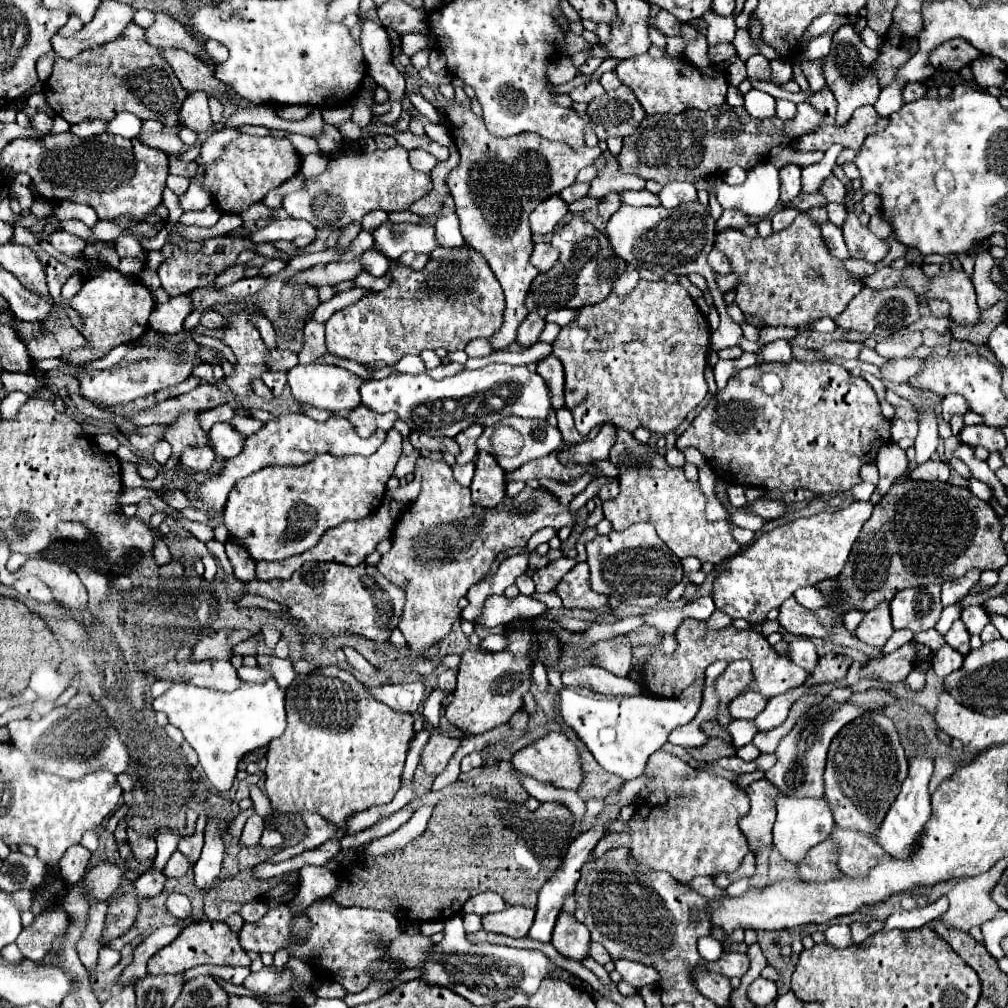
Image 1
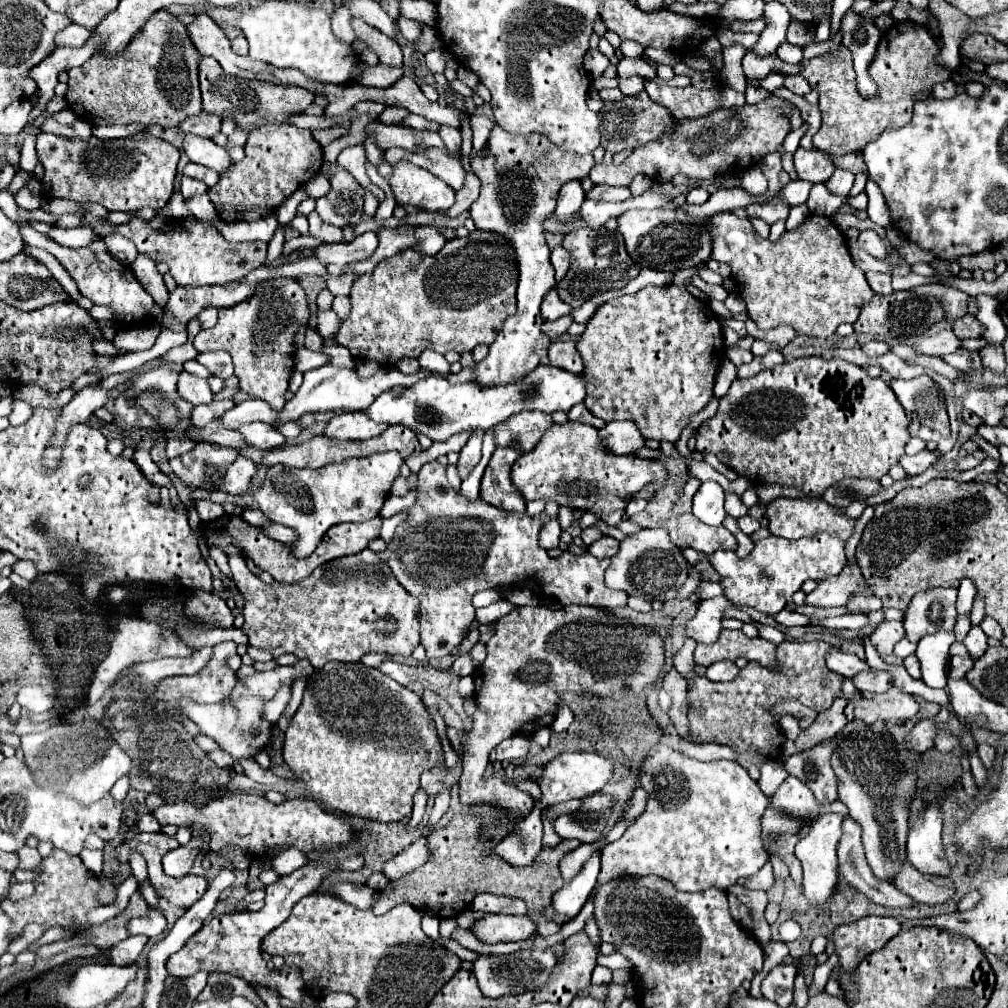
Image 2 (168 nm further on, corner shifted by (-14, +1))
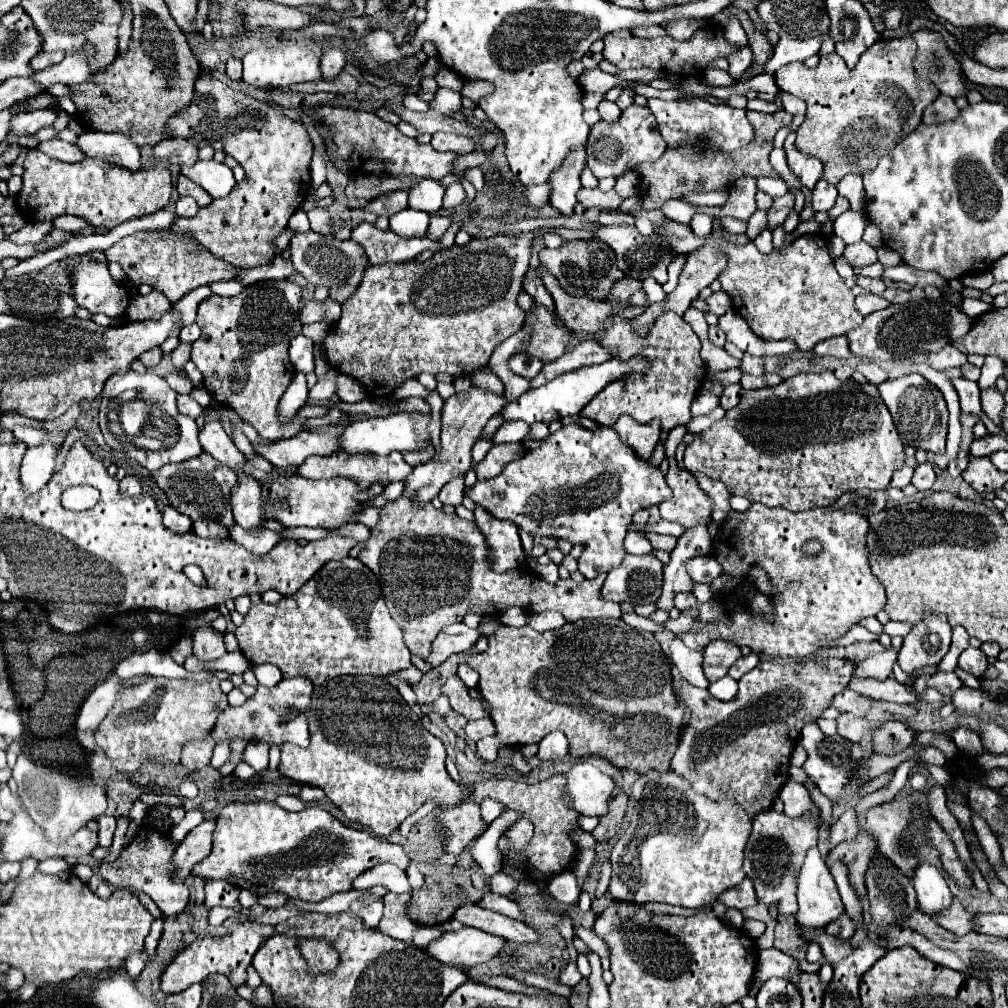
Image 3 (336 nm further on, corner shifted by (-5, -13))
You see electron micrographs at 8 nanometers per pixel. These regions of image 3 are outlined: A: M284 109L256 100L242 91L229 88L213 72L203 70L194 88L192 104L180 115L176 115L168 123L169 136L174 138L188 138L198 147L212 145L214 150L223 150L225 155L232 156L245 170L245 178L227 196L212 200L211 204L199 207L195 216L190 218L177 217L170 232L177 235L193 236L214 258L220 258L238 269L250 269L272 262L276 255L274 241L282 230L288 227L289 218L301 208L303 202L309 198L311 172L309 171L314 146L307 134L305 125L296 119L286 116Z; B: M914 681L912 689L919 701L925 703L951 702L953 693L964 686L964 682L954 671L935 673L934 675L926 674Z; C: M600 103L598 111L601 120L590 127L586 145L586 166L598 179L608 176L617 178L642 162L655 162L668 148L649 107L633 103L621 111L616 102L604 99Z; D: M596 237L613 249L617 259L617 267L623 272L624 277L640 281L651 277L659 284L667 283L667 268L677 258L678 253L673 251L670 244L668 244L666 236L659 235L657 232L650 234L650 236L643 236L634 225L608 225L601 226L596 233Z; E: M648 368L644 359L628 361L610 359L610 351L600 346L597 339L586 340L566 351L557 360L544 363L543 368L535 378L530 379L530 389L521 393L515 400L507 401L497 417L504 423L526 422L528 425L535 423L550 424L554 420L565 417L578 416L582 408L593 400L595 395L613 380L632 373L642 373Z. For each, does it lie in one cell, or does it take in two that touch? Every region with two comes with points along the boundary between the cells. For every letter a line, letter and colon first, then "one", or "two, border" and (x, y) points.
A: one
B: two, border (932, 675), (926, 681), (926, 684), (940, 693), (952, 695)
C: two, border (621, 111), (613, 121), (601, 119)
D: one
E: two, border (610, 359), (561, 373), (553, 379), (549, 379), (545, 383), (530, 389)

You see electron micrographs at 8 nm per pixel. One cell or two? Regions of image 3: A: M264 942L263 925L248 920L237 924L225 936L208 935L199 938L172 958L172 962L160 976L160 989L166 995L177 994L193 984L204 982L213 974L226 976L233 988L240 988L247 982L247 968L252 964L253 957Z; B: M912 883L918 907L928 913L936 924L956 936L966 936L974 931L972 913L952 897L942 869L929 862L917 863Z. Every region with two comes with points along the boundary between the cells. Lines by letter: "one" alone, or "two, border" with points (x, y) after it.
A: one
B: two, border (952, 897), (950, 903), (944, 909), (929, 914)

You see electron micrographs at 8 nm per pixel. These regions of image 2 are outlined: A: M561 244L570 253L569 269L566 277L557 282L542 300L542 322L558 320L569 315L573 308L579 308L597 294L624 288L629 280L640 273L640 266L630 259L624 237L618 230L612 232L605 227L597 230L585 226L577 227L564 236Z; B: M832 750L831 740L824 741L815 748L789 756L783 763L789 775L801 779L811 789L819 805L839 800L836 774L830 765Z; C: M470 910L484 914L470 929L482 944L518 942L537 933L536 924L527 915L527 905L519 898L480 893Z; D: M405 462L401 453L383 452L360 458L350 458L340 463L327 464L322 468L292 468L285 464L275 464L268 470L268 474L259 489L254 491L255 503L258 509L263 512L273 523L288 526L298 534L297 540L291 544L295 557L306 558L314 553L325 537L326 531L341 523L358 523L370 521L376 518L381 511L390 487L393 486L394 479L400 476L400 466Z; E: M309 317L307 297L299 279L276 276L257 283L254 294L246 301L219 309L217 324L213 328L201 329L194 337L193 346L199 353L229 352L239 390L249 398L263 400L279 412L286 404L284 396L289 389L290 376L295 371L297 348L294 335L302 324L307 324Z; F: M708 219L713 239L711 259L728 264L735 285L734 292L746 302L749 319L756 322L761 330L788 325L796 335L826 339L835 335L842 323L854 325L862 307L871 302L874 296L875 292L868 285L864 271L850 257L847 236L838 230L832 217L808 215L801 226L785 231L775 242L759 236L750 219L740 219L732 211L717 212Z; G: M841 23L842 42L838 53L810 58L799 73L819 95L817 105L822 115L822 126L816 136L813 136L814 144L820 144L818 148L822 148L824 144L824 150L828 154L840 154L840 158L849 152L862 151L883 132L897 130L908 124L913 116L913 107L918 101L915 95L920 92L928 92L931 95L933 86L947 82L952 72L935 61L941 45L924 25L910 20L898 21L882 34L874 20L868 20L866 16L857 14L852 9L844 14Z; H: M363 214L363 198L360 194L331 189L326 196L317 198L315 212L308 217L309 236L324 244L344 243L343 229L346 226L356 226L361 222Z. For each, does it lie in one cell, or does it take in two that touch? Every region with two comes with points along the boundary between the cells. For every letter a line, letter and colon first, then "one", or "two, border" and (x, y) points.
A: two, border (556, 285), (558, 296), (573, 307)
B: one
C: two, border (483, 913), (505, 914), (526, 915)
D: one
E: one
F: one
G: two, border (883, 34), (866, 70), (877, 91), (867, 98), (857, 89), (849, 50), (840, 44)
H: two, border (315, 212), (325, 221), (341, 228)

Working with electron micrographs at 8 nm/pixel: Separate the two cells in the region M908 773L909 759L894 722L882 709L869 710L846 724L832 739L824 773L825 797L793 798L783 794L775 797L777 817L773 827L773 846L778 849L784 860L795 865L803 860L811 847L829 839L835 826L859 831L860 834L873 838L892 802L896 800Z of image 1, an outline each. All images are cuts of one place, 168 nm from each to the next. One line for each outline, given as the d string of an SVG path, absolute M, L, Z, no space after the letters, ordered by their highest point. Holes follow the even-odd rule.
M882 709L869 710L850 721L832 739L825 765L824 796L835 826L859 831L873 838L908 773L909 759L905 747L894 722Z
M775 797L777 817L773 827L773 846L782 858L795 865L801 862L811 847L829 839L835 822L828 800L825 797Z

